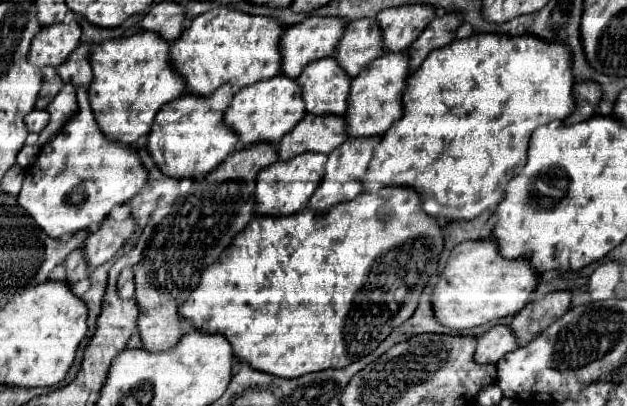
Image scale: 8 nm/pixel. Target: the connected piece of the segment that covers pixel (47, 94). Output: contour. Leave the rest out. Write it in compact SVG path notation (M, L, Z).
M43 67L41 69L41 77L43 77L43 85L39 91L39 99L35 103L37 109L45 109L49 105L49 101L59 93L59 89L63 87L63 81L55 75L53 67Z

